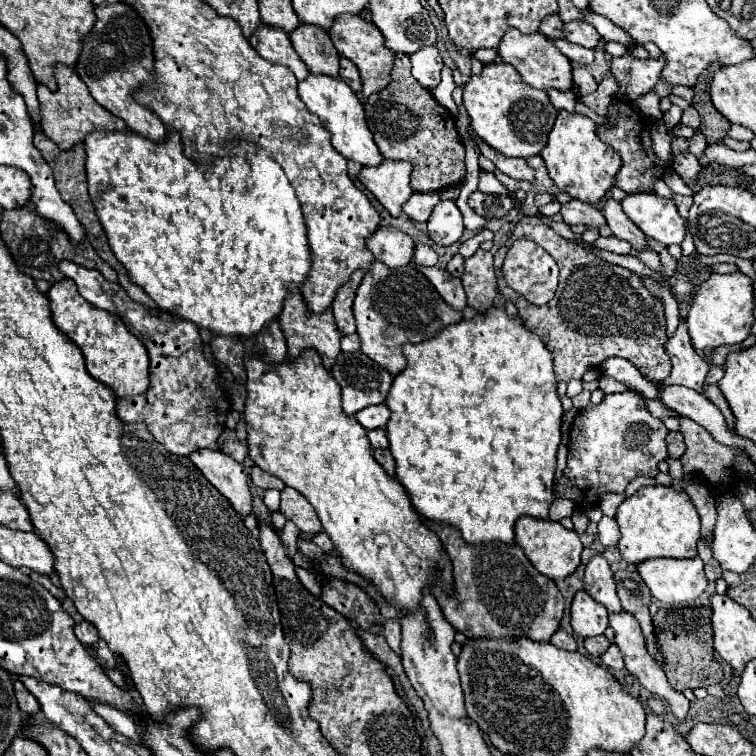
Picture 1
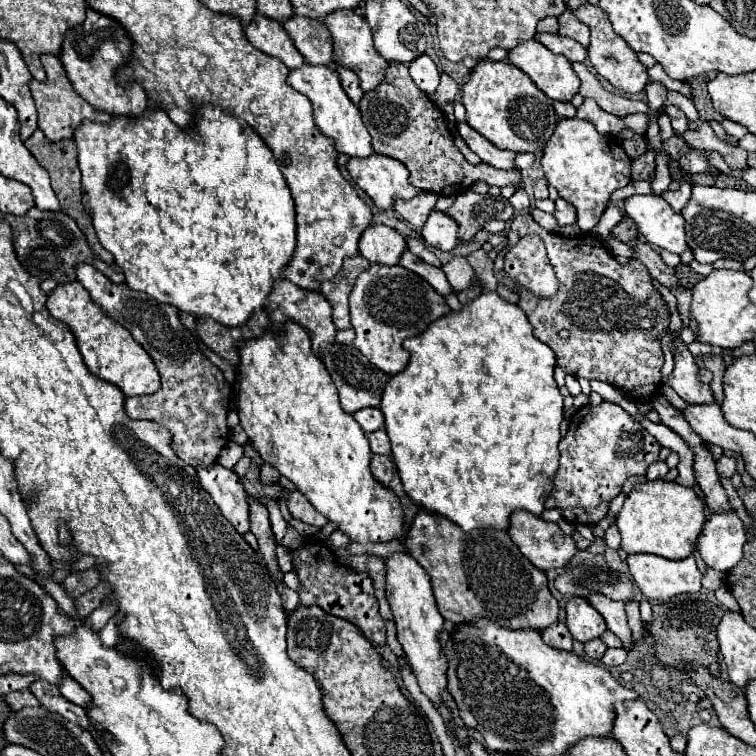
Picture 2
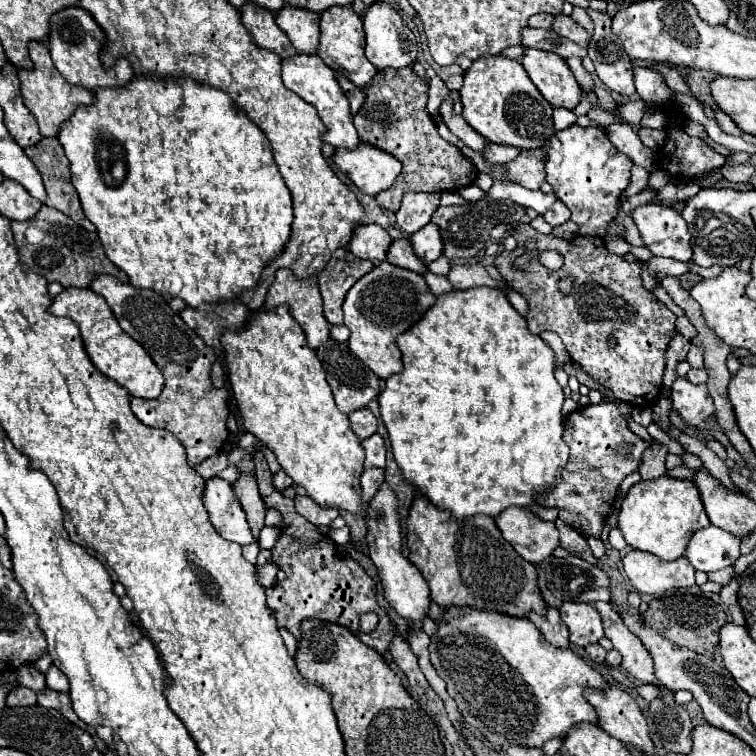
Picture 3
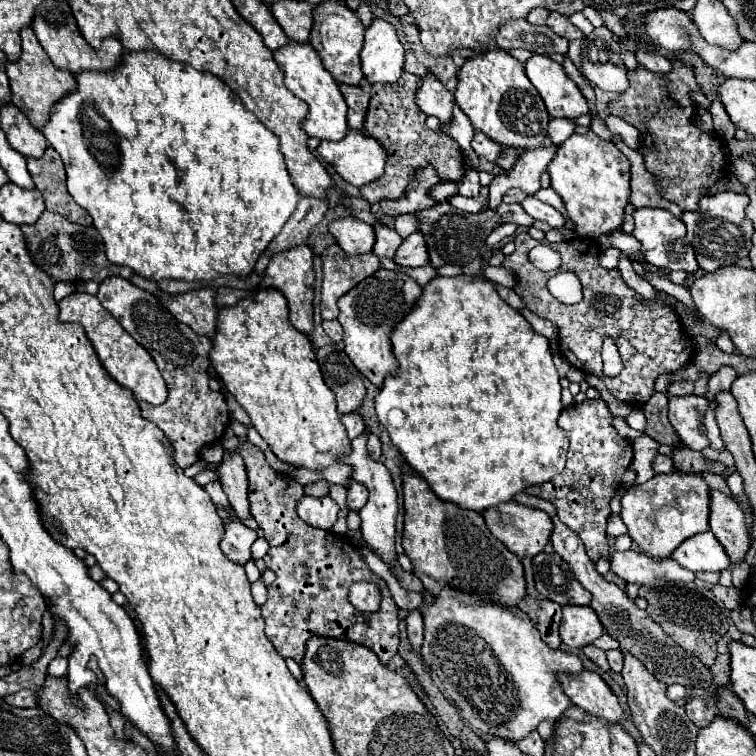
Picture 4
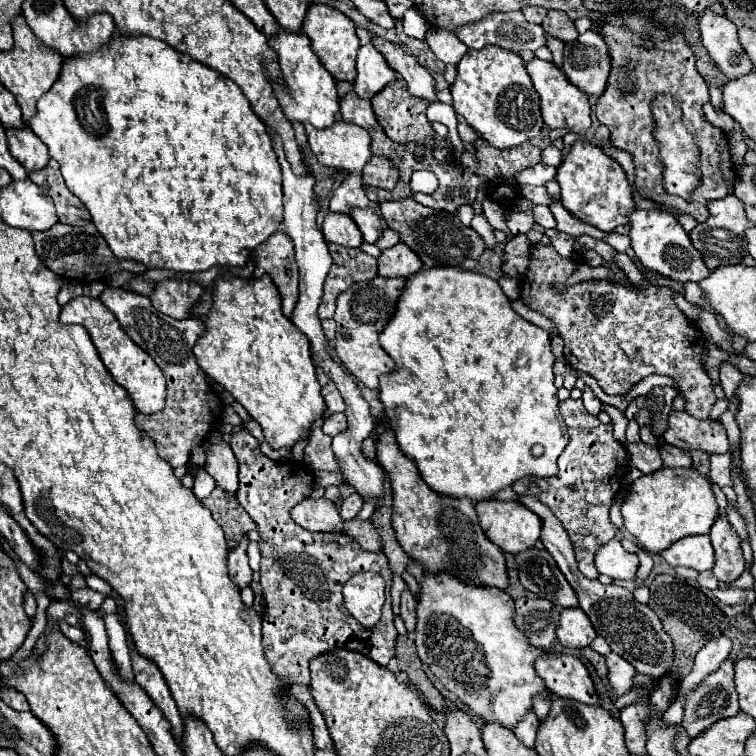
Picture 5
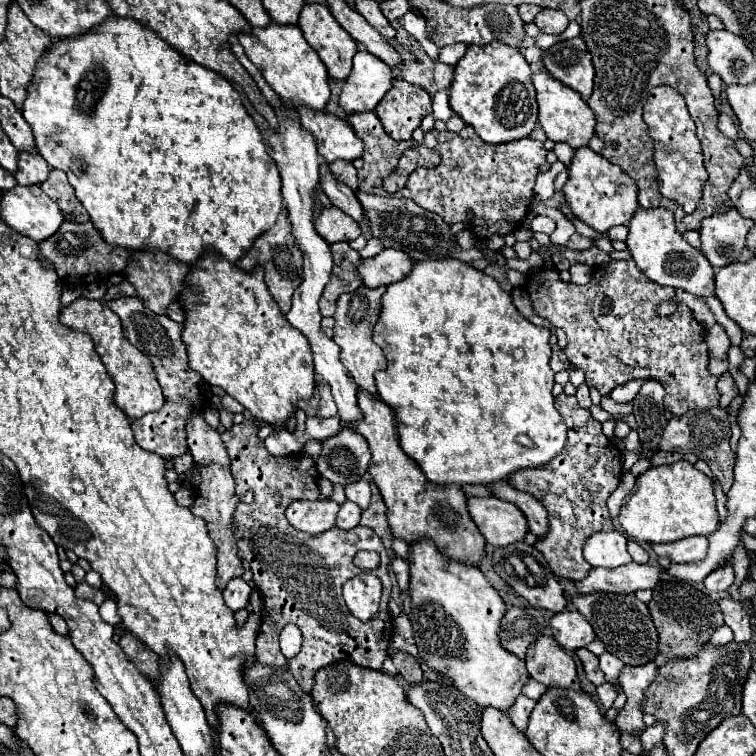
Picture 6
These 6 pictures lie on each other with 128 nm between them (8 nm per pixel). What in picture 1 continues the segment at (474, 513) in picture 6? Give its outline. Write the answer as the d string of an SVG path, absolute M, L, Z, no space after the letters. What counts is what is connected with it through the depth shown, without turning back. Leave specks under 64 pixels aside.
M522 516L516 522L514 532L516 532L516 544L524 550L524 554L532 562L532 566L536 566L536 570L542 572L544 576L548 576L552 580L564 580L570 574L574 574L574 570L580 566L582 542L574 530L566 530L560 522Z

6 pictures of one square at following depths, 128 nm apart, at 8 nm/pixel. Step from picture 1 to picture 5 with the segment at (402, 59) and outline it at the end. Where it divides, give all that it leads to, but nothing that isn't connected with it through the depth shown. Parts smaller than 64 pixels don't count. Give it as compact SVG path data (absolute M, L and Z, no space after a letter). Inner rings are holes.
M396 80L382 88L374 98L372 98L372 108L376 114L378 124L384 128L386 136L396 142L396 144L422 144L426 150L436 150L436 132L432 130L428 118L426 118L426 108L428 102L410 96L404 80ZM372 156L368 168L362 170L362 188L374 186L384 190L394 190L396 180L400 178L400 170L388 156Z

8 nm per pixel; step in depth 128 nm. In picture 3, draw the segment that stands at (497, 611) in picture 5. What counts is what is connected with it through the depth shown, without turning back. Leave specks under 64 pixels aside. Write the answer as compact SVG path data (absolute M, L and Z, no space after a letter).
M450 608L444 612L444 620L440 622L440 630L438 630L438 636L430 642L428 646L430 650L430 660L438 672L438 676L446 682L448 686L448 694L454 698L454 702L458 704L458 710L462 712L464 720L468 726L472 726L474 730L478 730L492 746L496 748L506 748L506 746L526 746L526 748L542 748L548 740L552 738L560 738L564 734L568 734L576 724L582 724L582 722L588 722L588 724L598 724L598 716L596 716L596 710L592 710L592 704L588 704L586 696L584 696L584 690L586 688L594 688L594 690L600 690L604 692L604 688L608 688L610 684L606 682L606 678L596 670L592 668L590 664L586 664L578 654L574 654L572 650L560 650L556 646L552 646L550 642L544 640L544 636L540 634L540 630L528 620L528 618L508 618L504 614L496 614L496 612L488 612L488 610L472 610L472 608Z

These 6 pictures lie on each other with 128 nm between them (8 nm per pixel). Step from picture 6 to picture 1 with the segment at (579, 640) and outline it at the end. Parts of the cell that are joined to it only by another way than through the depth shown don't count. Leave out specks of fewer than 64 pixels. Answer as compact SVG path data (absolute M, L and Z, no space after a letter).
M578 590L572 600L572 628L578 636L590 638L600 636L608 628L608 610L604 604L594 602L588 592Z

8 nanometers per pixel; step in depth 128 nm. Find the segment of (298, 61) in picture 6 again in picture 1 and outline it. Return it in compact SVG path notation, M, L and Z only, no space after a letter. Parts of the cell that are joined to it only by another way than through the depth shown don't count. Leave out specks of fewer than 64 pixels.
M310 74L304 82L298 82L298 94L300 100L306 104L306 108L316 114L322 124L330 130L332 134L332 146L348 160L354 160L362 166L380 166L384 162L384 156L374 144L372 132L366 126L366 116L364 116L364 106L358 100L356 92L348 88L340 78L330 78L330 76L314 76Z

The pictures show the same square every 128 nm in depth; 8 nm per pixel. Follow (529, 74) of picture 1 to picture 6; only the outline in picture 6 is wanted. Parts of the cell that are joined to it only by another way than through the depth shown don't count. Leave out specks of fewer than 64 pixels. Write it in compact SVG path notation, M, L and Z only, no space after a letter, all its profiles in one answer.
M544 70L532 74L532 80L536 86L536 100L540 106L538 122L540 122L542 130L546 132L546 136L554 142L566 142L572 148L586 146L594 134L596 122L594 122L592 110L582 100L582 96L578 92L572 92L572 88L568 88L566 84L560 84L560 80L552 80L552 76L548 76L548 72L544 72Z

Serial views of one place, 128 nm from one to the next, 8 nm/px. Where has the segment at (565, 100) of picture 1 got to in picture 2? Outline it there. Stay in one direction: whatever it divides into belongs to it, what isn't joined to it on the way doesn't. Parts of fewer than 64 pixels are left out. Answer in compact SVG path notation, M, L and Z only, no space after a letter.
M554 100L554 110L560 118L572 118L576 114L576 108L572 106L572 102L558 102Z

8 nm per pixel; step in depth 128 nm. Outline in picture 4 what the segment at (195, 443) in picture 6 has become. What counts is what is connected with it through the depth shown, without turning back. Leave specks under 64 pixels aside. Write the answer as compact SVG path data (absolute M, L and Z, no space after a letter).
M240 454L224 456L222 464L216 468L220 476L220 484L232 504L232 510L240 520L248 520L250 504L248 504L248 474L244 468L244 460Z

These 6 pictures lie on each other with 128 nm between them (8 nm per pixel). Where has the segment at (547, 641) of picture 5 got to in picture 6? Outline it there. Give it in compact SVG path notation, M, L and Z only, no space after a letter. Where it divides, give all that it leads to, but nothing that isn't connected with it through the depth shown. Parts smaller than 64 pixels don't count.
M512 606L504 616L504 632L502 632L502 644L506 650L516 654L518 658L526 656L526 650L530 644L536 642L536 638L546 630L548 614L538 608L520 608Z

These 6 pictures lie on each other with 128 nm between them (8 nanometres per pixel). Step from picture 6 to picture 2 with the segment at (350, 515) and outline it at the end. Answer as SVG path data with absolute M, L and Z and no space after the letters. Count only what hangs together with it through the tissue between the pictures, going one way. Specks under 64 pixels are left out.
M374 454L370 466L372 466L374 478L376 478L378 482L382 482L384 486L388 486L390 480L392 480L392 468L394 468L390 456L376 456L376 454Z

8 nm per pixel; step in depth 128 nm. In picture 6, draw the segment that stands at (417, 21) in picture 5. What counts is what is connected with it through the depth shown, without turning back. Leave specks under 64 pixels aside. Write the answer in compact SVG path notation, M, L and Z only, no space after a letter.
M408 10L402 16L402 28L420 42L420 46L426 50L426 54L430 54L430 58L434 62L438 62L438 46L434 44L434 40L428 36L426 32L426 20L416 12L416 10Z

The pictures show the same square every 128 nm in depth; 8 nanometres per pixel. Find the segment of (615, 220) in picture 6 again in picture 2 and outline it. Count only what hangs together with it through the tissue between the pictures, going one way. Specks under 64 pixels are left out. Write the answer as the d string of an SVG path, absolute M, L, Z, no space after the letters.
M562 118L558 122L552 138L544 146L544 156L540 162L548 184L554 186L564 200L576 206L578 210L576 224L580 226L582 232L590 232L598 224L610 200L610 194L632 180L630 178L632 158L624 152L624 148L610 136L598 134L594 124L590 124L588 120L578 118Z

